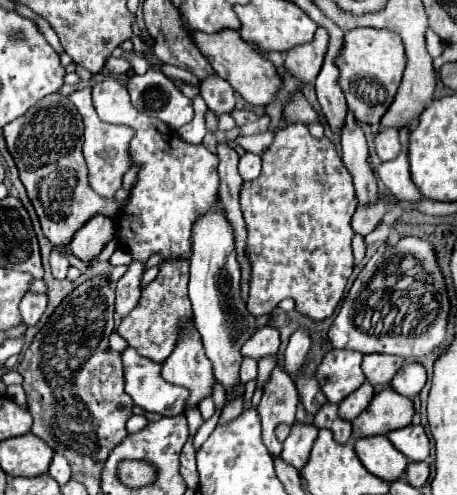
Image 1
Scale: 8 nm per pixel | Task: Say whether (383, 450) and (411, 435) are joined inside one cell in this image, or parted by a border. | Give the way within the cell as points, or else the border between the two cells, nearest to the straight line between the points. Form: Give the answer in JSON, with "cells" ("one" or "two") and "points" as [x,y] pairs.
{"cells":"two","points":[[387,436],[389,438],[389,441],[391,441],[391,443],[399,451],[401,451],[401,453],[403,453],[405,457],[408,457],[410,461]]}

